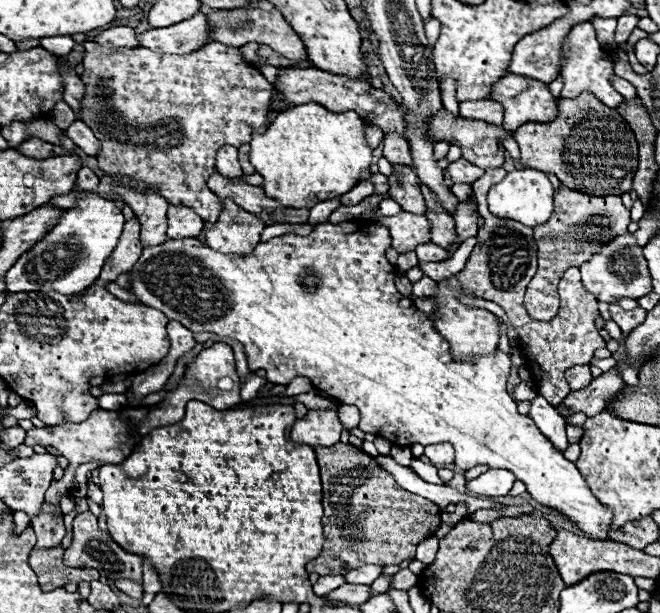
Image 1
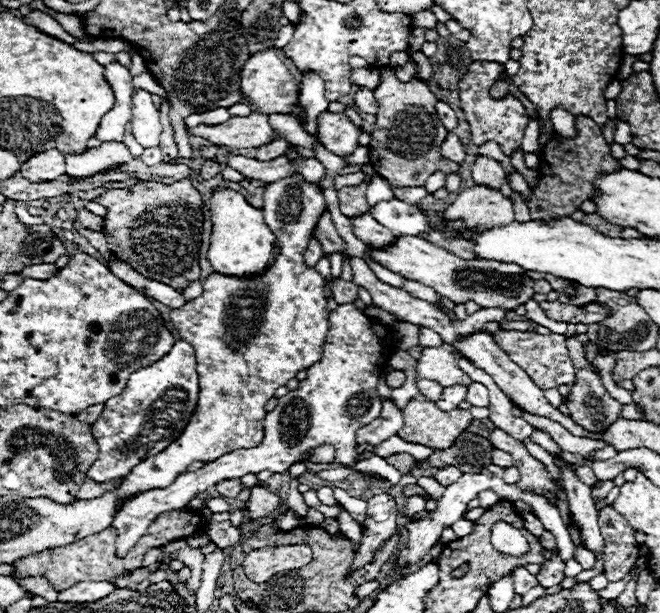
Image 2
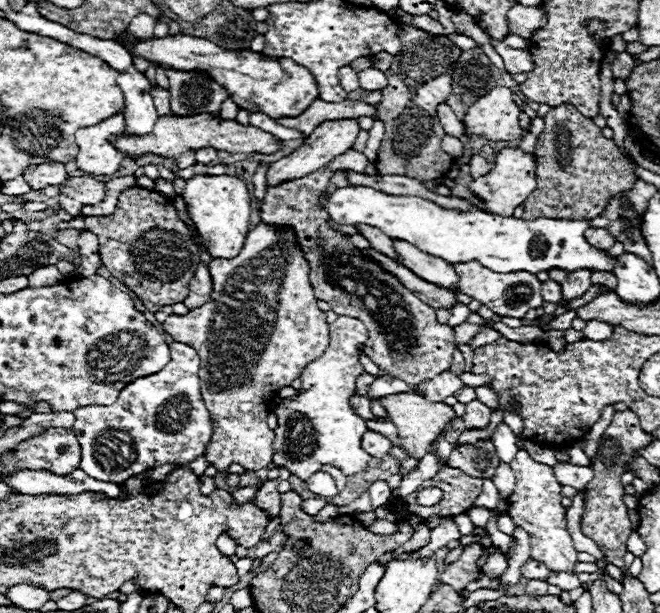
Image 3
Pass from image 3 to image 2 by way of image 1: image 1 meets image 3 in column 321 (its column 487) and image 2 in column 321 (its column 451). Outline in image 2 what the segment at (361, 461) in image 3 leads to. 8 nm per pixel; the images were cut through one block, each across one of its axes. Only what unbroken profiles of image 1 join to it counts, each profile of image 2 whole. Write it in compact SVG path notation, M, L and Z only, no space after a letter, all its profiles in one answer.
M338 304L336 310L328 314L330 330L322 346L320 362L308 368L308 378L286 396L278 398L278 406L264 418L264 440L256 448L240 448L220 456L218 460L206 462L196 472L182 472L170 488L148 490L124 502L116 514L112 528L116 530L116 556L124 558L136 542L144 536L148 526L168 510L184 508L192 498L204 492L210 486L216 486L220 480L242 478L244 474L258 474L260 470L286 472L294 462L300 460L300 454L318 446L332 444L336 446L336 462L350 464L356 458L354 436L356 430L364 424L370 424L380 416L380 394L376 390L378 378L388 364L392 354L394 336L388 326L368 318L354 304Z

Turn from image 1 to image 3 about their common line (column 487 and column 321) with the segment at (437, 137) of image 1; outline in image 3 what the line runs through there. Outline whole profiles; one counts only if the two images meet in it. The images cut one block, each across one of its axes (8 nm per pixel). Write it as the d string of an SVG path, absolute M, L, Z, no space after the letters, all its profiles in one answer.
M326 120L324 124L320 124L316 128L316 132L312 132L312 136L308 136L304 140L304 144L294 150L292 154L288 154L286 158L270 164L270 170L266 174L266 180L268 184L278 184L278 182L284 182L284 180L292 180L292 178L300 178L300 176L308 176L312 174L314 170L320 170L324 168L328 162L332 162L336 156L344 154L346 150L350 150L356 142L356 136L358 136L358 122L356 120Z

